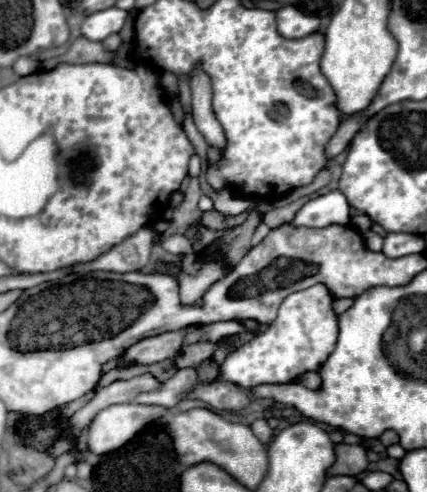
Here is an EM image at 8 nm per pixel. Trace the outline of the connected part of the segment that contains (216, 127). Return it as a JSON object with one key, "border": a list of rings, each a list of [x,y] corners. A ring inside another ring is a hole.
{"border":[[[197,68],[191,76],[191,92],[193,92],[193,120],[195,120],[197,130],[203,134],[203,138],[209,146],[223,152],[227,146],[225,132],[223,132],[221,124],[217,122],[217,118],[213,116],[211,84],[209,84],[207,74],[201,68]]]}

